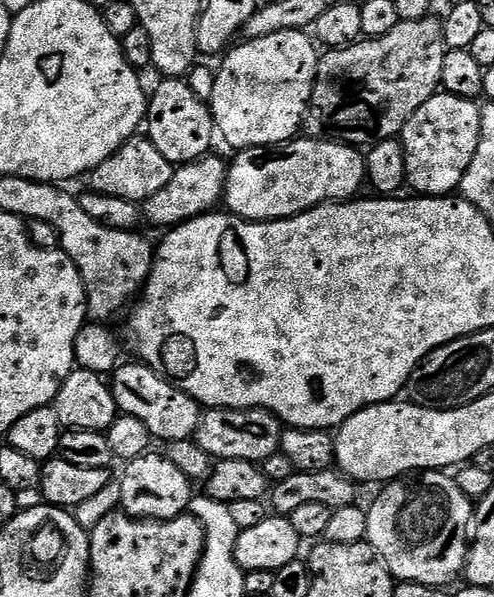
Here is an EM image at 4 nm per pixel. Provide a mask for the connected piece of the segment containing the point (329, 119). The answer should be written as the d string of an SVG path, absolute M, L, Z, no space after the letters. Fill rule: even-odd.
M436 16L401 22L395 28L391 28L391 32L387 32L387 36L365 38L360 42L353 43L352 46L344 46L342 50L326 49L317 60L317 75L313 81L313 91L311 92L311 100L307 111L308 121L310 123L313 121L312 137L318 140L339 142L354 148L365 148L374 142L397 138L401 129L407 124L407 120L411 120L411 116L415 116L415 112L419 112L419 108L423 108L423 104L427 104L427 100L431 100L431 96L441 90L441 73L443 72L446 49L445 28L442 19L440 17L436 18Z

